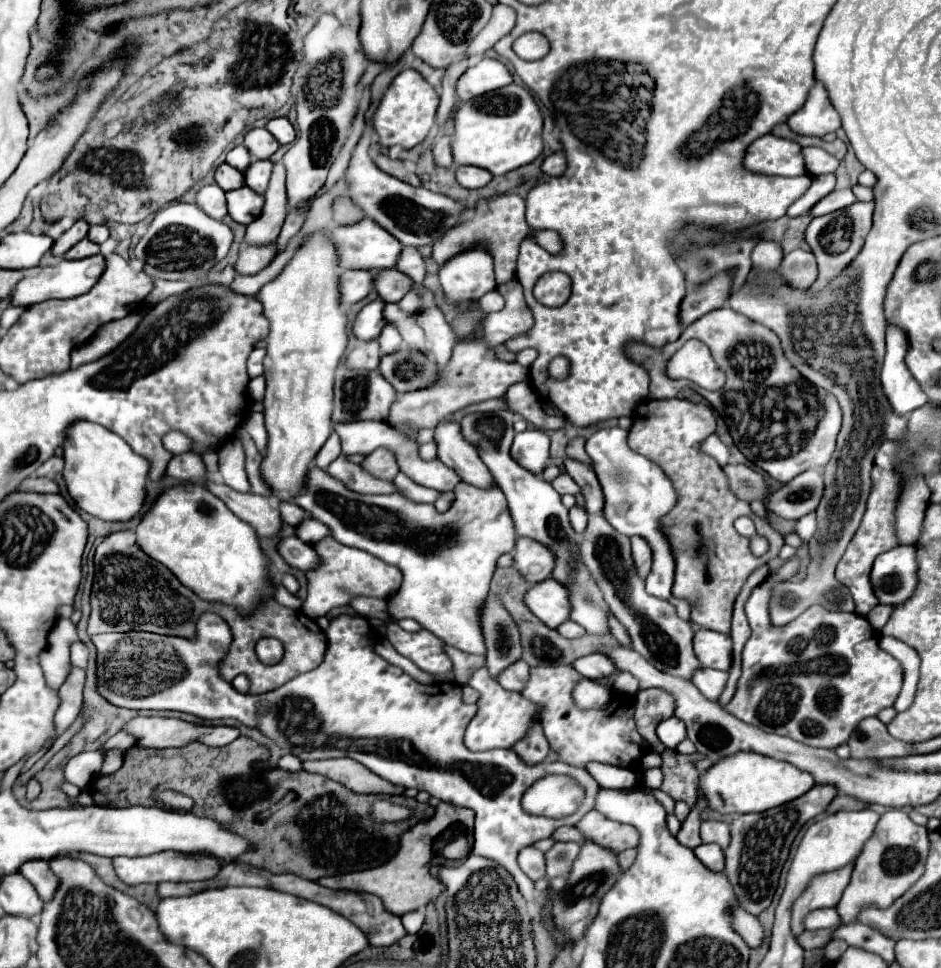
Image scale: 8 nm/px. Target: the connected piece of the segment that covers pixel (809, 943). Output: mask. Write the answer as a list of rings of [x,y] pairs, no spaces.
[[[802,934],[798,936],[798,942],[804,950],[810,950],[810,948],[824,948],[828,942],[832,940],[832,934]]]

